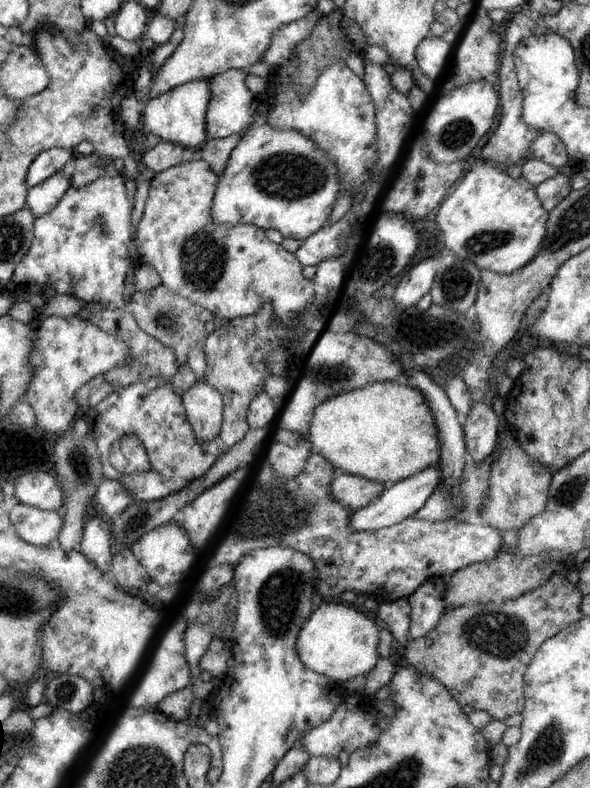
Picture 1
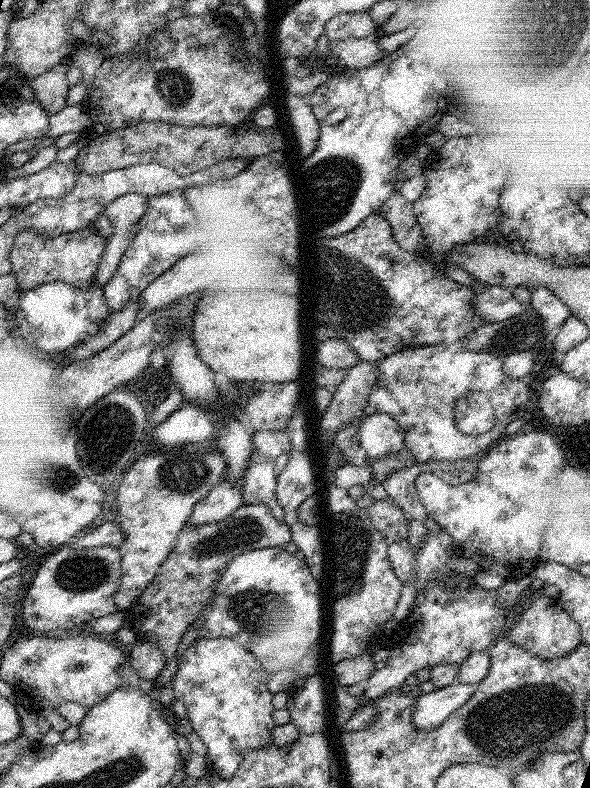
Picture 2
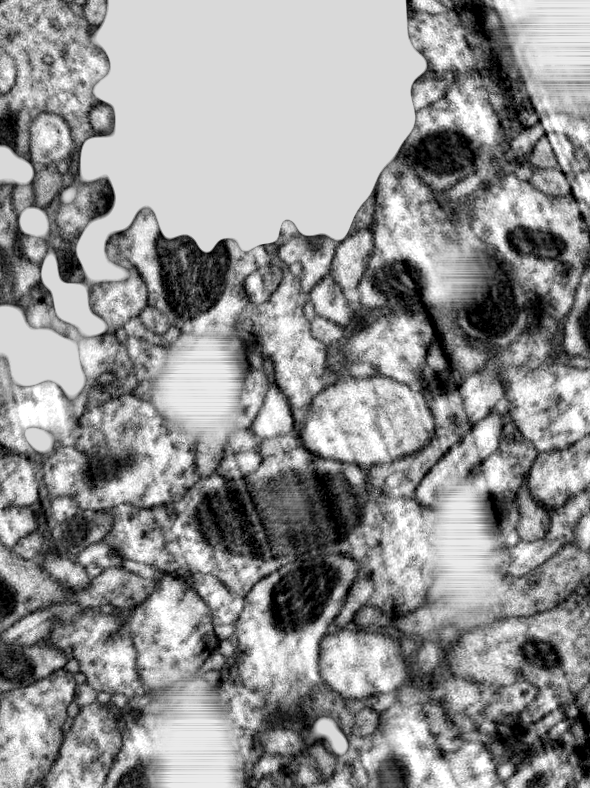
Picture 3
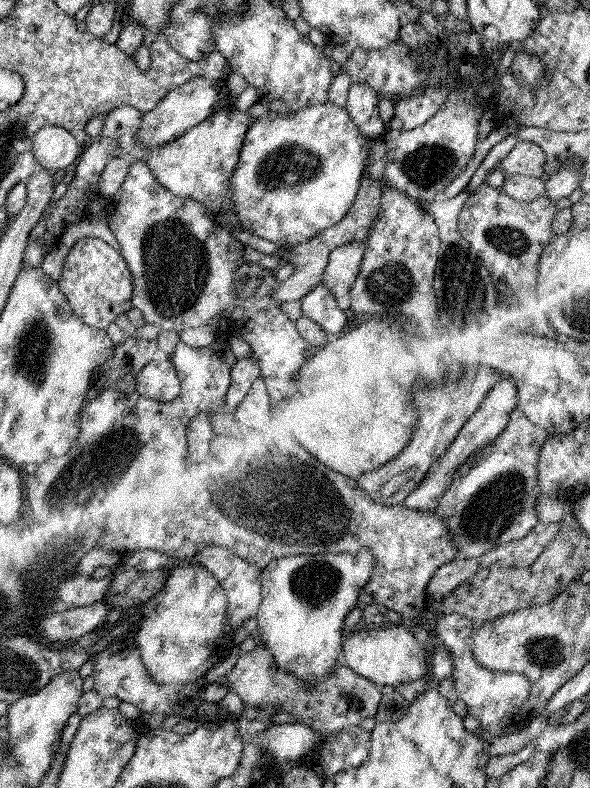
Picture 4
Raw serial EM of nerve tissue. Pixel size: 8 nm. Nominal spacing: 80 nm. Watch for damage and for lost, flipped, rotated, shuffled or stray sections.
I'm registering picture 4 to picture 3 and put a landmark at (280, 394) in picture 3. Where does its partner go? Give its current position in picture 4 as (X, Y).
(265, 390)

